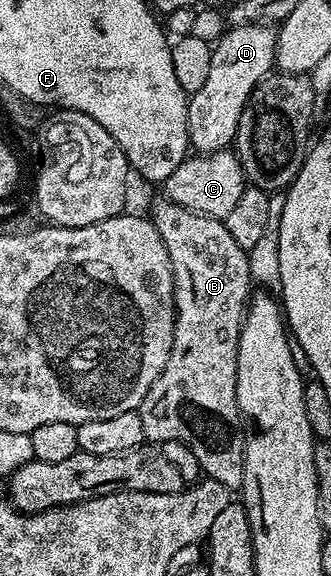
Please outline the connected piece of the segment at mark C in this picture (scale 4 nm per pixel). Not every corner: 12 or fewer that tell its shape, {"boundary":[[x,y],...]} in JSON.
{"boundary":[[233,150],[190,155],[163,182],[172,204],[216,220],[246,186]]}

